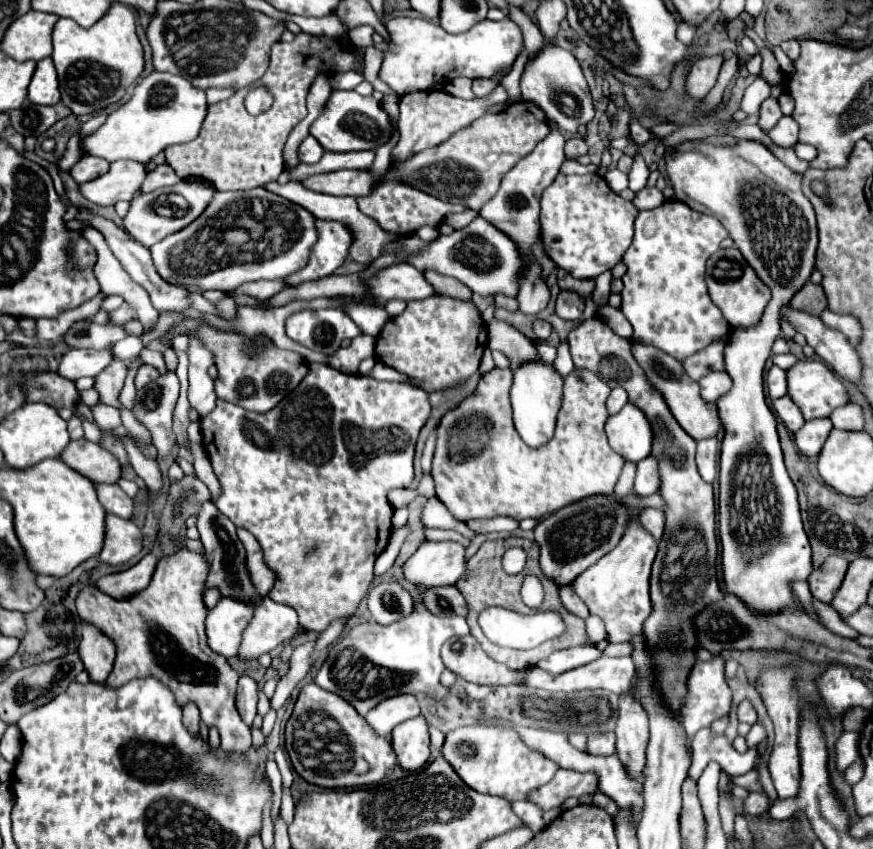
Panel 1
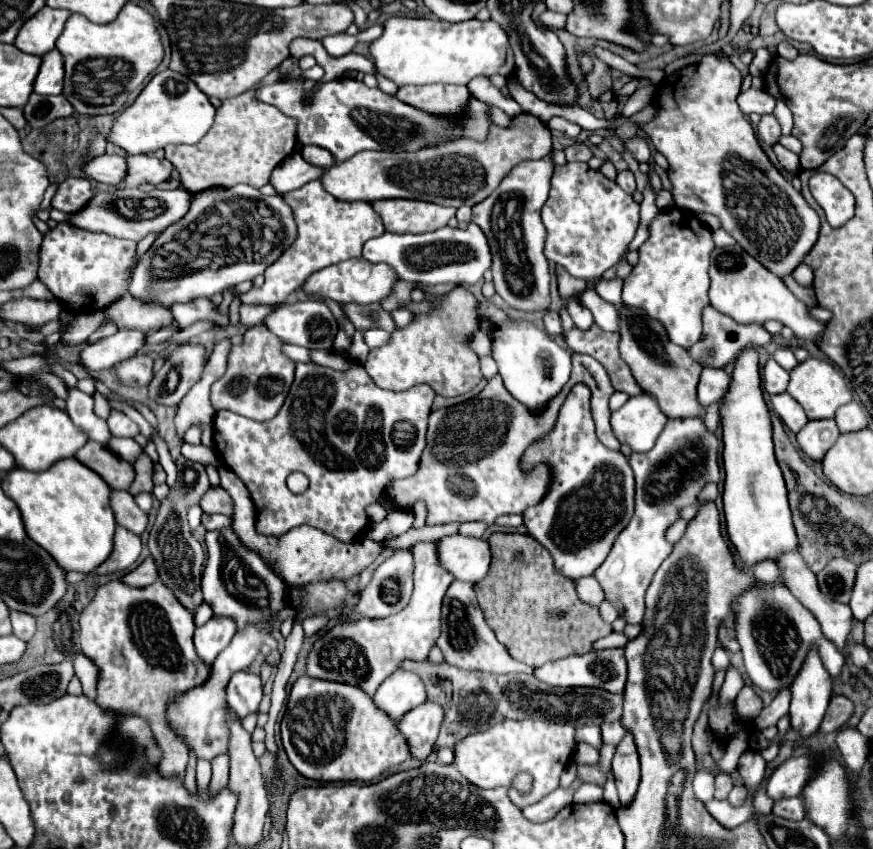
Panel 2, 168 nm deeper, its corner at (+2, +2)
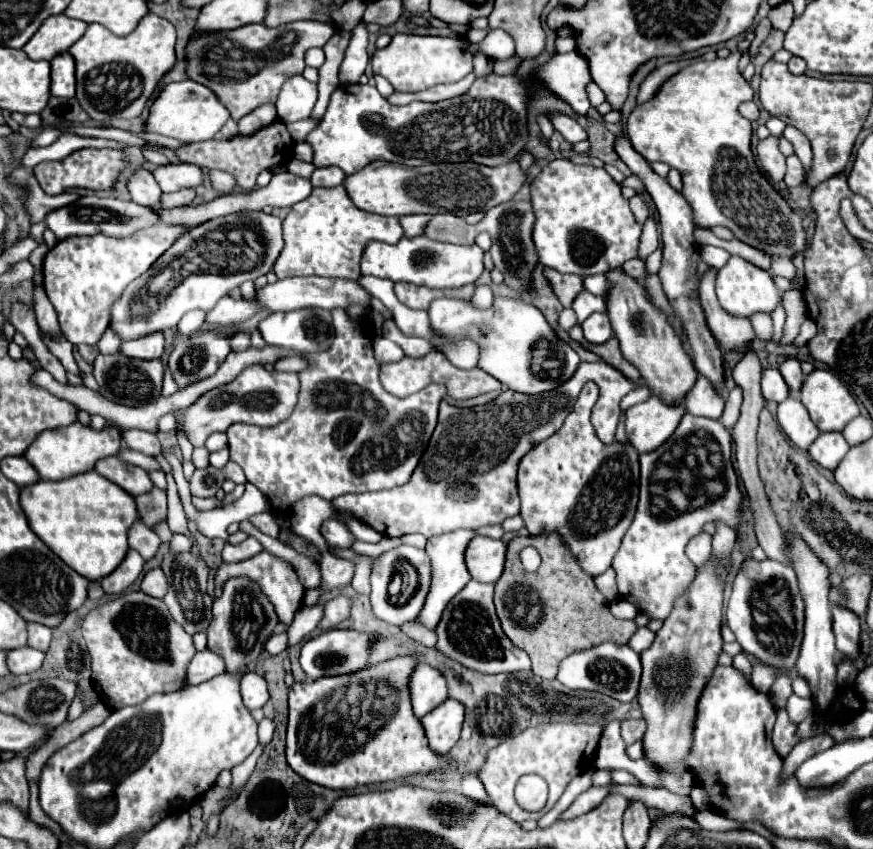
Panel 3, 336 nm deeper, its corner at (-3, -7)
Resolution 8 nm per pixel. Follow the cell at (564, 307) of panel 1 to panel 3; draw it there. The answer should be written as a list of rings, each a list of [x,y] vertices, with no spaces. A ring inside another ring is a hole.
[[[591,314],[583,324],[583,334],[591,344],[603,344],[613,336],[609,316],[607,314]]]

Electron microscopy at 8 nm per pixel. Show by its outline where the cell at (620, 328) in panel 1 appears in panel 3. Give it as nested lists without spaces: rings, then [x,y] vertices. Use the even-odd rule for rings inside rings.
[[[585,290],[585,294],[577,296],[577,302],[573,302],[573,310],[577,314],[577,324],[583,324],[585,318],[589,318],[595,312],[607,314],[607,300],[605,298],[597,298],[595,294],[589,294]]]

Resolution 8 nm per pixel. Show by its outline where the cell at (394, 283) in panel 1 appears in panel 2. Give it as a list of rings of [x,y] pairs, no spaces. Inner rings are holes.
[[[356,259],[356,261],[342,261],[336,265],[330,265],[328,269],[320,269],[316,273],[312,273],[312,277],[308,277],[308,281],[304,281],[304,291],[308,295],[316,295],[320,299],[332,299],[340,305],[344,303],[356,303],[356,305],[370,305],[370,303],[378,303],[384,297],[390,295],[392,285],[398,281],[396,273],[392,267],[388,265],[374,265],[368,263],[364,259]]]

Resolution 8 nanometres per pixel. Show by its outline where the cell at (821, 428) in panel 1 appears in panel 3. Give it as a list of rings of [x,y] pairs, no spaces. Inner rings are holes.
[[[823,432],[809,446],[807,452],[819,466],[827,470],[835,470],[847,450],[849,450],[849,444],[841,432]]]

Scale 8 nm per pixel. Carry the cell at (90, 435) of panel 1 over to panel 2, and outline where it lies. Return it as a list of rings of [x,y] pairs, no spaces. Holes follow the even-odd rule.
[[[114,437],[108,445],[110,451],[114,451],[116,455],[120,455],[122,459],[126,459],[128,463],[136,463],[136,459],[142,455],[142,447],[134,441],[134,439],[120,439]]]

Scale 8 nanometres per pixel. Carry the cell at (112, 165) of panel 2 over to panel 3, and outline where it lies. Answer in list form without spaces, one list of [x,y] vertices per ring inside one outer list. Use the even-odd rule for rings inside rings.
[[[137,170],[129,180],[127,180],[127,190],[131,194],[131,200],[141,204],[141,206],[155,206],[159,204],[161,188],[153,180],[149,170]]]

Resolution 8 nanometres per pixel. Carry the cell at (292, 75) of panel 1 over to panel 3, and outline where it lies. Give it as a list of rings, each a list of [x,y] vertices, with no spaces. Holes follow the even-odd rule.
[[[277,120],[261,130],[257,130],[255,134],[237,134],[231,140],[211,140],[211,142],[197,142],[197,144],[187,144],[187,146],[179,146],[175,150],[175,158],[183,164],[193,164],[201,170],[223,170],[227,174],[231,174],[237,182],[237,188],[243,192],[251,192],[257,184],[257,176],[263,170],[271,170],[273,166],[283,166],[293,158],[293,148],[295,142],[285,126],[285,122]]]

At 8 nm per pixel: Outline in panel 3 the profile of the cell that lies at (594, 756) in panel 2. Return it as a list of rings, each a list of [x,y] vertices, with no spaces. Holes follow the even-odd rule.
[[[613,770],[611,772],[611,782],[613,784],[637,784],[639,780],[633,774],[625,772],[625,770]]]

